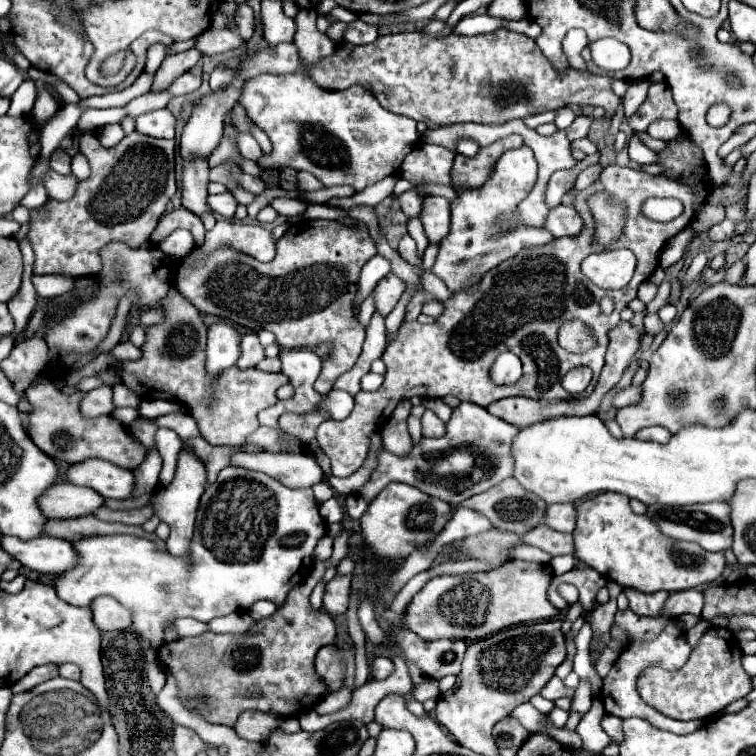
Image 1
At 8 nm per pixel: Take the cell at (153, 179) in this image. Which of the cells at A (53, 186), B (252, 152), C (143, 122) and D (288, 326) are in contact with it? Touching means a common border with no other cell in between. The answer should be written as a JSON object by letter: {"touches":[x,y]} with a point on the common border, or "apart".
{"A":{"touches":[68,198]},"B":"apart","C":{"touches":[152,137]},"D":{"touches":[156,224]}}

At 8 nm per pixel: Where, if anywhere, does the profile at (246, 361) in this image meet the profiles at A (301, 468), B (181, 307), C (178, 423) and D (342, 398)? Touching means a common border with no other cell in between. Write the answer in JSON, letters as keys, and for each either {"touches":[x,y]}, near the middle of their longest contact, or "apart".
{"A":"apart","B":{"touches":[245,368]},"C":"apart","D":"apart"}

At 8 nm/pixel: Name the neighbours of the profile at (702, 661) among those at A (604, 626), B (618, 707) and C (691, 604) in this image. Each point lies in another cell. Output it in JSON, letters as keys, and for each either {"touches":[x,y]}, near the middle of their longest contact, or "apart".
{"A":"apart","B":{"touches":[653,706]},"C":"apart"}

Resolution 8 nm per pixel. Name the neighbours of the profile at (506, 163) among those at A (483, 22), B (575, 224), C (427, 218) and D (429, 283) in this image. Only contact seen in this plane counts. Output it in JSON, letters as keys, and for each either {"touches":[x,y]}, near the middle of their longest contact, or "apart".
{"A":"apart","B":{"touches":[548,231]},"C":{"touches":[449,224]},"D":{"touches":[441,280]}}

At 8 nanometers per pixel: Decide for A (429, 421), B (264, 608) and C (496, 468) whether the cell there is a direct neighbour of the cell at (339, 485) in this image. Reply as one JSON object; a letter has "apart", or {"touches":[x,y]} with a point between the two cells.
{"A":"apart","B":"apart","C":{"touches":[372,468]}}

